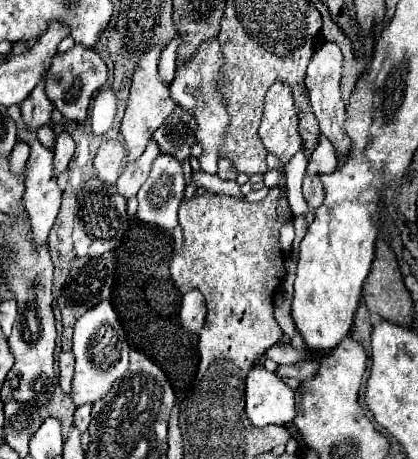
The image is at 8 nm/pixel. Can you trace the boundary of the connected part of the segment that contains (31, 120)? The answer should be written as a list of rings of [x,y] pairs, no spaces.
[[[40,79],[40,83],[34,87],[34,91],[28,95],[28,99],[24,99],[20,103],[20,111],[22,117],[26,121],[26,125],[30,127],[32,133],[36,133],[38,127],[48,125],[50,121],[50,113],[52,113],[52,103],[44,93],[44,79]]]

